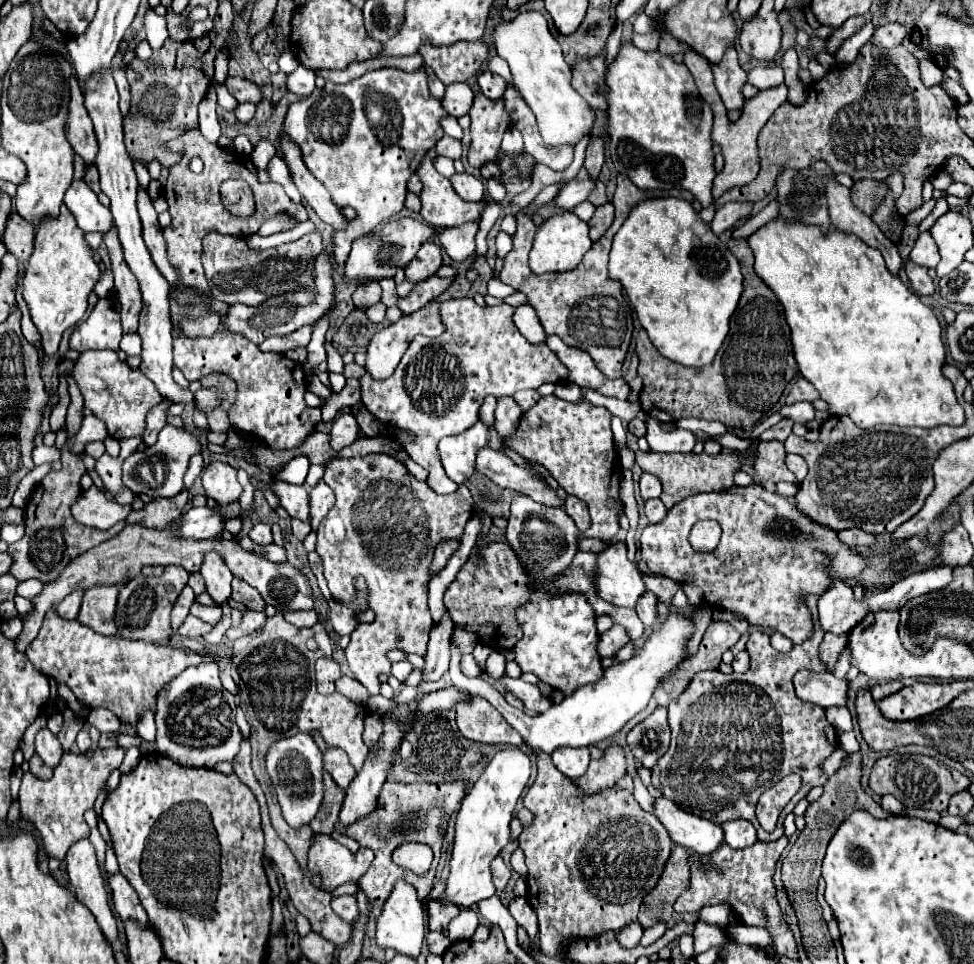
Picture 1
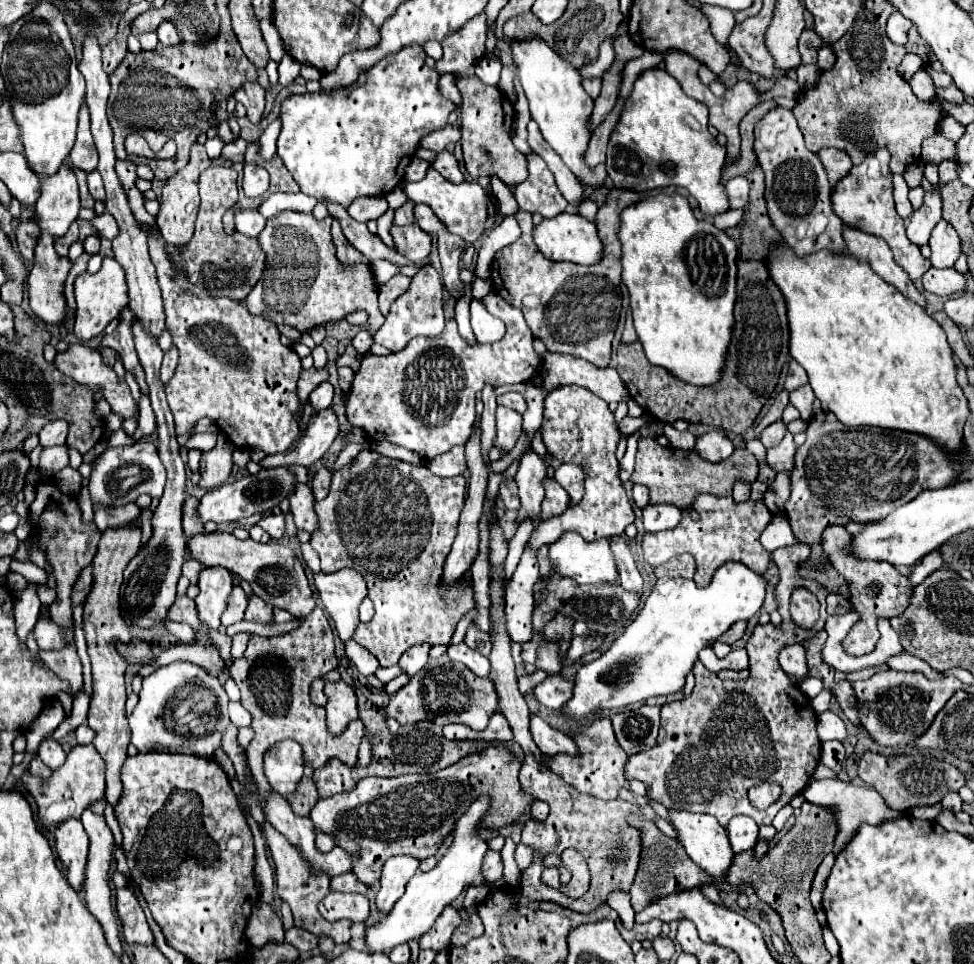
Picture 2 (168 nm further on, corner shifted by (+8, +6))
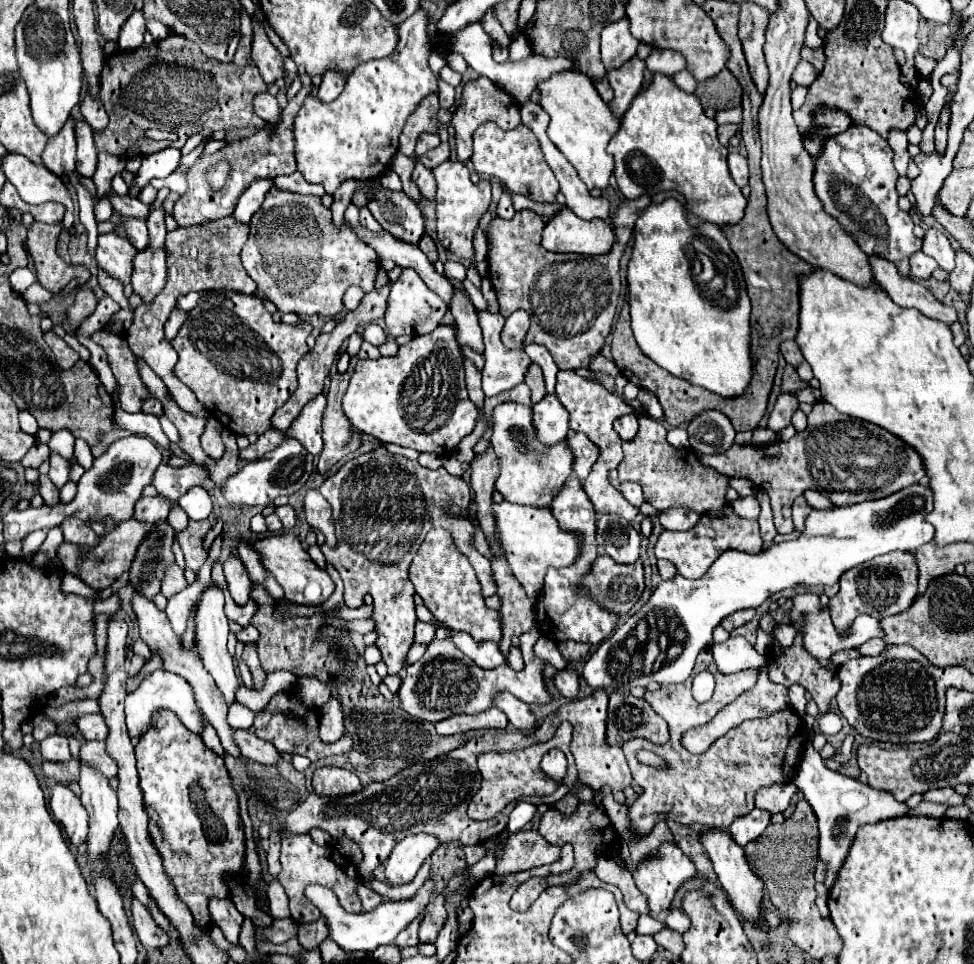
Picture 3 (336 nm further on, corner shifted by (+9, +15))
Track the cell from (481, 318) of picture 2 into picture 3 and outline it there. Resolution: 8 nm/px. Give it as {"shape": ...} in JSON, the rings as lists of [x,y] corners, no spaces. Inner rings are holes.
{"shape":[[[480,312],[478,314],[482,332],[484,332],[484,360],[486,366],[482,370],[482,390],[486,396],[496,396],[524,382],[524,376],[532,364],[528,354],[520,348],[510,350],[500,340],[500,330],[504,326],[504,318],[500,314]]]}

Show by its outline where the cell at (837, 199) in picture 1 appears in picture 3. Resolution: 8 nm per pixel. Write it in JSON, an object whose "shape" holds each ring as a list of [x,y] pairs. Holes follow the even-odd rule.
{"shape":[[[870,256],[874,276],[878,284],[886,290],[886,294],[894,300],[894,304],[902,308],[914,308],[922,312],[928,318],[940,320],[944,324],[956,322],[956,310],[952,306],[944,306],[938,302],[928,288],[924,288],[918,280],[912,278],[900,278],[894,264],[888,264],[888,260],[878,260],[876,256]]]}

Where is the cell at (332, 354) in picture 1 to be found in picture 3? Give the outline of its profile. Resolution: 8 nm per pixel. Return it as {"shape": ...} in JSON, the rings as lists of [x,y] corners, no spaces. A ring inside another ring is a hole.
{"shape":[[[364,340],[360,352],[350,358],[348,370],[346,370],[344,374],[338,374],[338,372],[336,372],[336,374],[332,374],[332,378],[330,378],[330,390],[328,390],[328,396],[326,396],[326,398],[328,398],[328,404],[326,404],[324,420],[322,420],[322,426],[324,426],[324,432],[322,432],[324,450],[322,450],[320,458],[318,458],[318,472],[320,472],[320,474],[326,474],[338,460],[346,458],[348,454],[352,454],[354,450],[358,450],[358,448],[362,446],[362,432],[360,432],[358,428],[354,428],[352,422],[346,418],[346,414],[344,414],[344,410],[342,410],[342,396],[344,396],[344,392],[346,392],[346,388],[348,388],[348,380],[350,380],[350,376],[352,376],[352,372],[354,372],[354,366],[358,364],[358,360],[362,360],[362,358],[378,358],[378,356],[380,356],[380,350]]]}

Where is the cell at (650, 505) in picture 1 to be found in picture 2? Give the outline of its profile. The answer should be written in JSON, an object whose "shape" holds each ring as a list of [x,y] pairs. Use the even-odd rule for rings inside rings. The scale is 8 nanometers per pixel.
{"shape":[[[647,505],[643,509],[643,525],[645,531],[661,531],[677,525],[681,519],[681,511],[673,505]]]}

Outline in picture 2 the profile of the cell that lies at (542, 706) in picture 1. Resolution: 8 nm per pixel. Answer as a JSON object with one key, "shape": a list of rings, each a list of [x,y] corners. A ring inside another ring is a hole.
{"shape":[[[555,675],[555,677],[547,677],[545,681],[541,681],[533,689],[533,695],[547,709],[559,709],[569,699],[571,689],[573,689],[573,681],[567,681],[559,675]]]}

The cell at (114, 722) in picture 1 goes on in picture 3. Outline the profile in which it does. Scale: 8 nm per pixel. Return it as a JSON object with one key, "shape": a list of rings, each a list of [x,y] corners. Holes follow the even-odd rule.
{"shape":[[[208,588],[202,594],[202,598],[196,606],[196,640],[194,640],[194,644],[196,644],[196,652],[202,658],[204,668],[212,674],[218,690],[222,692],[226,704],[230,706],[230,704],[236,702],[236,690],[238,690],[240,682],[238,682],[238,676],[236,676],[234,660],[226,650],[228,634],[230,634],[230,628],[228,628],[228,620],[226,620],[226,614],[224,614],[224,594],[218,588]]]}

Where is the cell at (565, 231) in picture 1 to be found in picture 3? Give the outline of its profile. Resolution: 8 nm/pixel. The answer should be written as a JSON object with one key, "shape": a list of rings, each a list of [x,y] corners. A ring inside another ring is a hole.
{"shape":[[[572,210],[558,212],[542,232],[542,246],[550,252],[608,254],[616,240],[614,226],[606,220],[582,220]]]}

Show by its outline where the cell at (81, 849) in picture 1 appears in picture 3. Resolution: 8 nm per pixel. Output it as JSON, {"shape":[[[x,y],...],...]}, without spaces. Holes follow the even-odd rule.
{"shape":[[[64,784],[52,786],[50,808],[54,818],[62,824],[72,846],[80,846],[88,834],[88,812],[80,798]]]}

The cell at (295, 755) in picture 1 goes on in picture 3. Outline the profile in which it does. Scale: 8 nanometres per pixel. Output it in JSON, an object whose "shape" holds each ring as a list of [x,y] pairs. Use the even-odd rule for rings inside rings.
{"shape":[[[232,730],[232,738],[242,756],[252,758],[260,764],[274,764],[280,758],[274,744],[268,744],[266,740],[250,734],[248,730]]]}

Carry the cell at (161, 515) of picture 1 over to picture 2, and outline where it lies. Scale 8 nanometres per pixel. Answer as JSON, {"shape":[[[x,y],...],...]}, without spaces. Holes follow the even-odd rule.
{"shape":[[[133,521],[127,525],[119,525],[113,529],[105,529],[99,541],[97,555],[93,557],[93,587],[83,603],[83,631],[87,639],[87,651],[93,665],[93,699],[87,715],[87,725],[95,731],[93,745],[99,755],[107,761],[107,791],[105,799],[115,805],[117,797],[121,795],[121,781],[119,769],[127,759],[127,745],[129,745],[129,727],[125,717],[125,661],[113,649],[113,641],[129,641],[131,631],[129,625],[123,621],[119,613],[119,587],[123,581],[123,571],[127,563],[135,557],[141,545],[141,521]]]}

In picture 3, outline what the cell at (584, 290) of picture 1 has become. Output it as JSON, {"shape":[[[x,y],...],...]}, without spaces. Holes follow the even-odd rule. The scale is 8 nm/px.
{"shape":[[[640,196],[636,200],[624,200],[618,208],[618,214],[614,218],[616,224],[616,244],[612,250],[604,256],[584,256],[584,254],[552,254],[542,248],[540,234],[542,234],[542,218],[534,214],[532,210],[520,210],[510,220],[496,218],[490,224],[490,252],[488,252],[488,264],[490,264],[490,280],[496,290],[498,302],[500,302],[500,314],[508,318],[516,310],[524,310],[530,314],[530,330],[524,336],[524,344],[542,344],[552,354],[556,366],[560,370],[580,370],[588,368],[590,360],[602,350],[604,338],[610,334],[616,302],[620,294],[620,258],[622,252],[630,240],[630,234],[634,230],[634,222],[640,216],[640,212],[650,204],[650,196]],[[540,280],[540,282],[538,282]],[[542,284],[542,288],[540,288]],[[552,292],[552,294],[550,294]],[[532,296],[538,296],[538,310],[534,308],[536,302],[532,302]],[[556,296],[556,302],[552,302]]]}

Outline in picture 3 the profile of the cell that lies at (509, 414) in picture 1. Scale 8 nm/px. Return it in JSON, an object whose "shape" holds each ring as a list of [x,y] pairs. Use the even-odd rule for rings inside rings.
{"shape":[[[506,402],[494,408],[490,440],[500,462],[496,490],[502,494],[502,498],[512,504],[550,508],[552,500],[572,474],[574,454],[568,448],[568,442],[562,440],[560,444],[544,446],[536,438],[536,430],[532,424],[532,406],[522,406],[516,402]]]}

